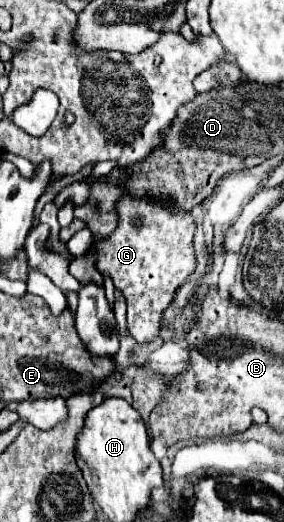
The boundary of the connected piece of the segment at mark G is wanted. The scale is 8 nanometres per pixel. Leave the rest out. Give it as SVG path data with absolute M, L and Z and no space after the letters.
M124 196L118 206L120 222L108 240L98 244L98 270L108 272L114 286L124 292L128 304L128 330L140 342L158 336L160 316L174 300L174 292L194 272L196 258L192 248L194 218L190 212L172 212L150 198L136 200Z

